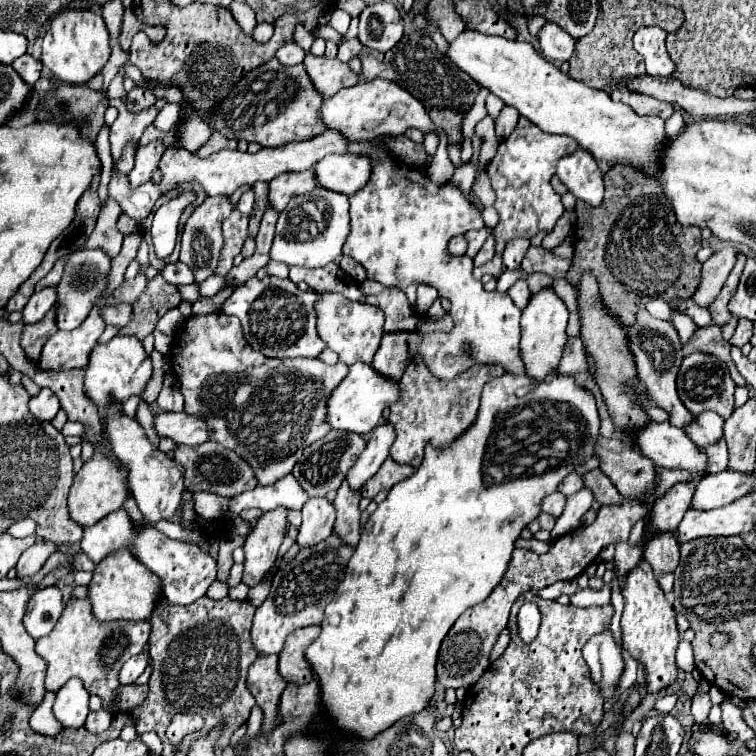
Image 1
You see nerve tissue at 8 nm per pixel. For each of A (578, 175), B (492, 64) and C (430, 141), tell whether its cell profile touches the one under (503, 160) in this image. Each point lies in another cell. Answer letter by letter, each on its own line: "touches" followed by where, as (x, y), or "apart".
A: touches (565, 156)
B: touches (550, 133)
C: apart

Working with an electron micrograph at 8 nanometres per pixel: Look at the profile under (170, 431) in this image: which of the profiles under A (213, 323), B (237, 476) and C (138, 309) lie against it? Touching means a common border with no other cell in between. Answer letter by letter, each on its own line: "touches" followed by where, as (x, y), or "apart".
A: touches (201, 419)
B: touches (192, 445)
C: apart

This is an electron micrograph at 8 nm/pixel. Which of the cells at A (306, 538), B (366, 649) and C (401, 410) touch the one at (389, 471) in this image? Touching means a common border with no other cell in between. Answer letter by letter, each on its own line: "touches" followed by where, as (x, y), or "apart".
A: apart
B: touches (404, 479)
C: touches (400, 463)

